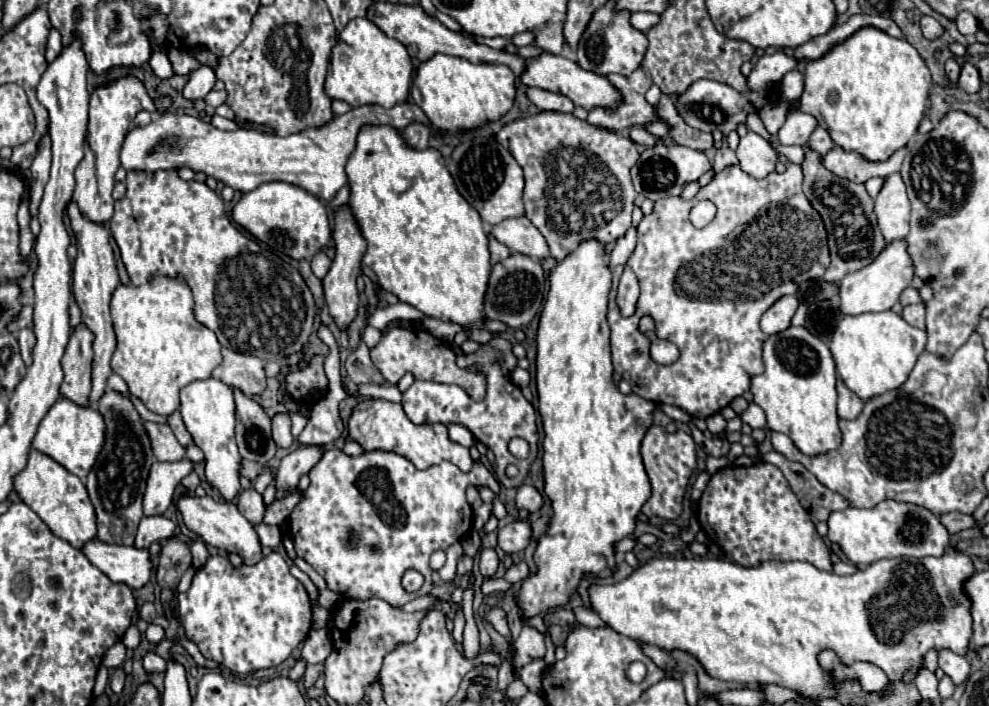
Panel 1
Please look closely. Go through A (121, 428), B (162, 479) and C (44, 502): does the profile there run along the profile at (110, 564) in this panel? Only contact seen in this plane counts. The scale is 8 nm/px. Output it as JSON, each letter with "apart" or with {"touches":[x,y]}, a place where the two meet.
{"A":{"touches":[113,543]},"B":"apart","C":{"touches":[87,542]}}

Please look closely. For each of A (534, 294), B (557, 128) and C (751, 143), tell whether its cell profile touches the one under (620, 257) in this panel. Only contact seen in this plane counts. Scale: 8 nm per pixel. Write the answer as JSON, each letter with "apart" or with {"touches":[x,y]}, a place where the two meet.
{"A":"apart","B":{"touches":[623,234]},"C":"apart"}

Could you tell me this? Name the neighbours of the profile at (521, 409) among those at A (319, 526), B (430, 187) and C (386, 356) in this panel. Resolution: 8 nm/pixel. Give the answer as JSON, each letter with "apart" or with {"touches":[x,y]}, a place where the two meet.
{"A":{"touches":[495,478]},"B":{"touches":[488,341]},"C":{"touches":[461,387]}}

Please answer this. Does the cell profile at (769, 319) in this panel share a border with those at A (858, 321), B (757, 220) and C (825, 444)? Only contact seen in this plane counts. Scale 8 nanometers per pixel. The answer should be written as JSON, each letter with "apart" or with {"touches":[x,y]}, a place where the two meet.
{"A":"apart","B":{"touches":[767,309]},"C":{"touches":[779,331]}}

